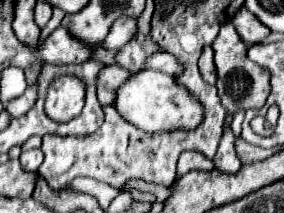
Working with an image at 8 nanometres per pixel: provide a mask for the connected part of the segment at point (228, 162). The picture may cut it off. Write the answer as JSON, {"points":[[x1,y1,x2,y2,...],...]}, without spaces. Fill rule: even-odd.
{"points":[[227,113,227,117,225,117,225,135,221,137,221,145,219,145,219,149,213,157,215,169,225,171,225,173,237,173,241,169,241,161,237,159,233,141,235,141,235,135,231,131,231,115]]}

